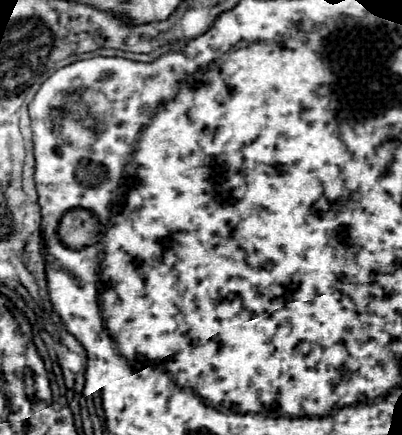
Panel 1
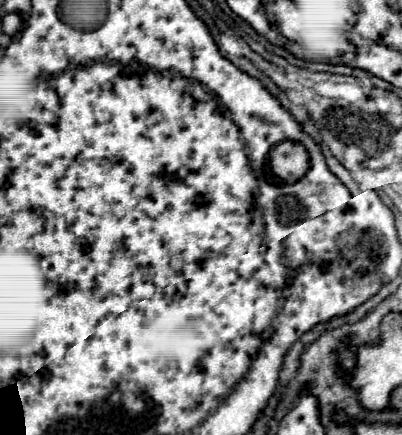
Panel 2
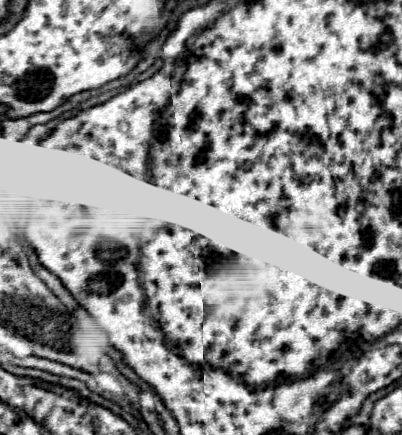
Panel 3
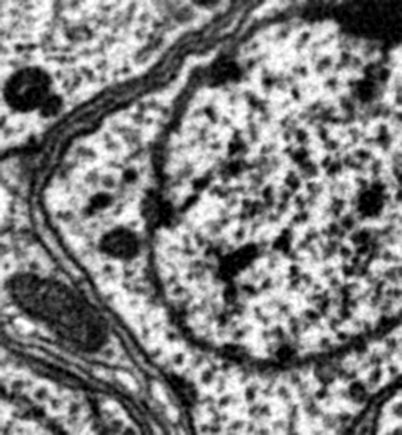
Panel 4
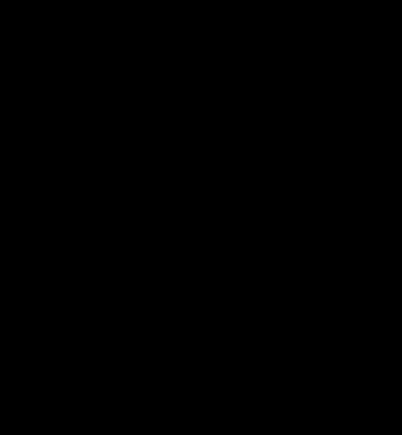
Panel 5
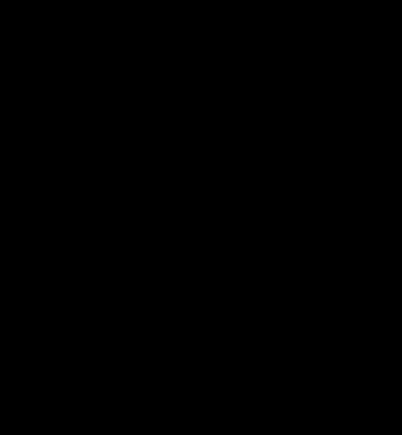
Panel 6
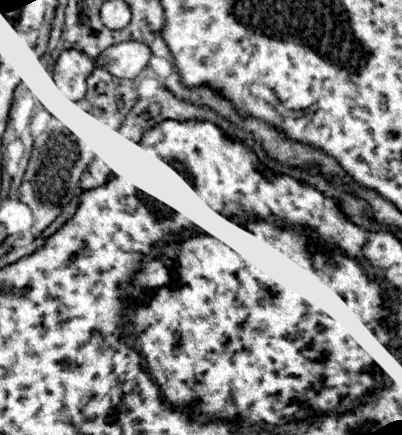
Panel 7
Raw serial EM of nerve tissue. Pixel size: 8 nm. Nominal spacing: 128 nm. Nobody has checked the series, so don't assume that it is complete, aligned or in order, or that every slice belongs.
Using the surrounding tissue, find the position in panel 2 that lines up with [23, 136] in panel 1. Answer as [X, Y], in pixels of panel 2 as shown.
[399, 208]

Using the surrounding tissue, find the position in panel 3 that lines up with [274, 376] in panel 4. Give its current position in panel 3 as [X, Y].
[268, 382]

